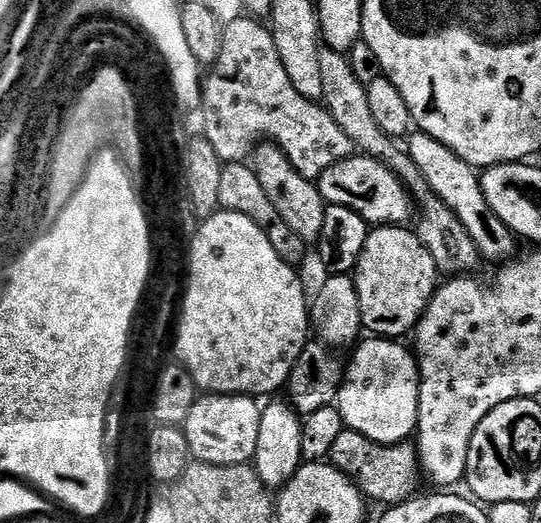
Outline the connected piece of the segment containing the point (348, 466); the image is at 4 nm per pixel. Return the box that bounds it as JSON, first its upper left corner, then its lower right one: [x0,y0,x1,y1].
[329,428,420,504]

